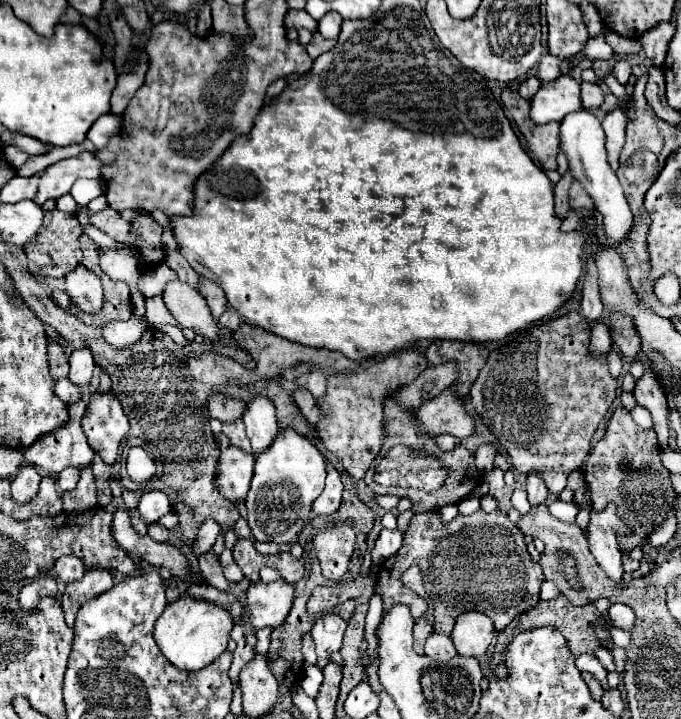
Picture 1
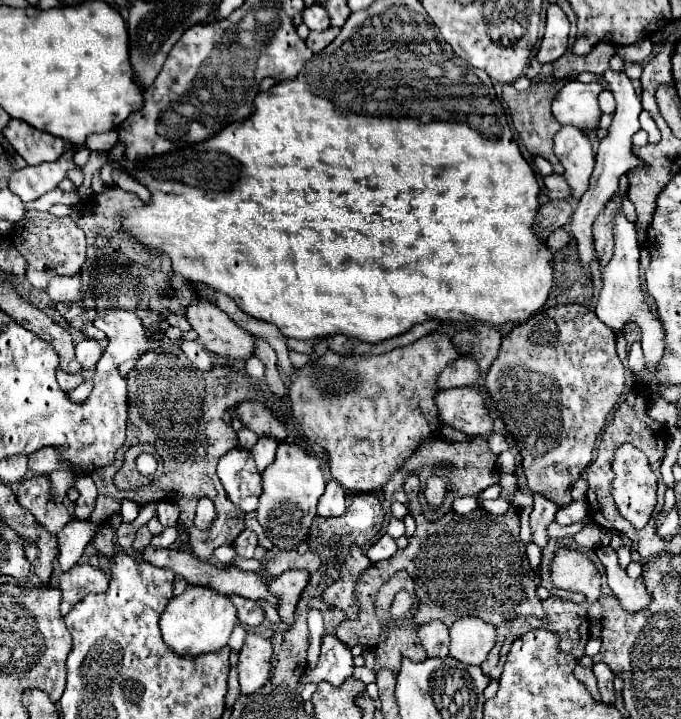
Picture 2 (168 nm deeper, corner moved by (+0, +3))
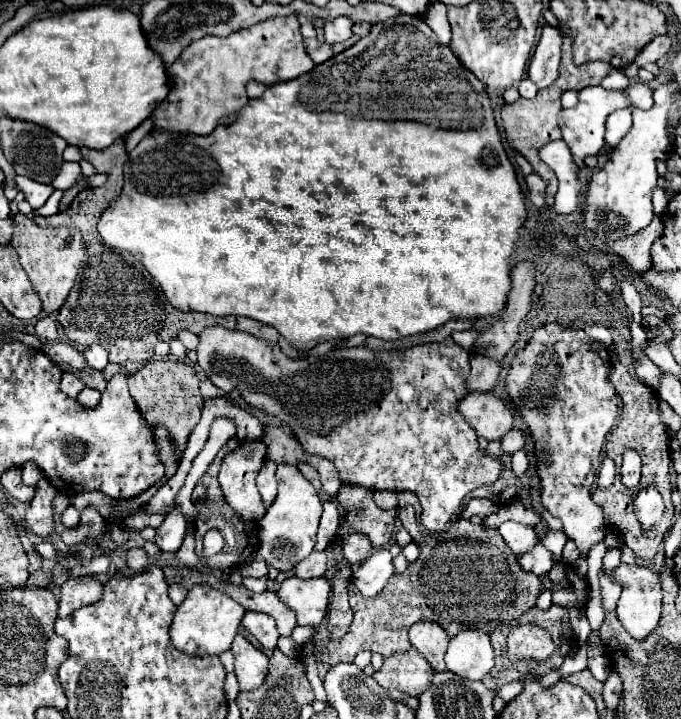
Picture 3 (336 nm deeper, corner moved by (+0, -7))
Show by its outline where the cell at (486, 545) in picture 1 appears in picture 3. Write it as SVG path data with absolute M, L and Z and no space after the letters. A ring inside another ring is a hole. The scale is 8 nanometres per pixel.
M411 505L399 509L399 519L403 527L411 533L411 539L419 545L419 557L417 561L409 563L409 567L403 573L391 575L383 591L375 599L361 597L359 589L355 585L349 585L349 605L353 609L353 623L345 637L325 643L327 653L323 661L327 665L337 665L341 661L351 663L359 651L381 653L383 657L389 657L397 651L409 651L411 643L407 643L407 631L417 621L435 621L447 631L449 637L455 637L463 629L481 629L485 633L493 633L499 621L513 621L519 619L525 611L529 611L541 593L539 577L521 571L517 553L511 551L511 547L503 541L497 529L459 519L445 533L427 533L419 527L415 529L415 515Z

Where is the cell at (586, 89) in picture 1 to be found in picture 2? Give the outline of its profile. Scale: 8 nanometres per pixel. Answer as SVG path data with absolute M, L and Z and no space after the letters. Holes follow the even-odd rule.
M603 91L599 95L599 105L601 105L601 111L607 113L607 115L613 115L615 113L615 101L613 101L613 93L611 91Z

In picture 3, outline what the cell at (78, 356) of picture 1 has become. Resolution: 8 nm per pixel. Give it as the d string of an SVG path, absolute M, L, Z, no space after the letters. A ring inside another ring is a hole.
M91 345L91 347L87 347L87 349L83 351L83 357L85 357L85 361L87 361L89 367L99 369L99 371L103 371L105 365L109 363L109 361L107 361L107 351L105 351L101 345Z

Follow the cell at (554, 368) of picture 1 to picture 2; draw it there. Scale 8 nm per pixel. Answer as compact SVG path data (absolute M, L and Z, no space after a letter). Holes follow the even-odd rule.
M583 305L541 309L503 337L501 351L487 373L485 385L523 457L523 471L531 493L539 493L559 507L569 505L573 501L571 487L591 463L597 435L625 389L625 369L615 353L615 333L601 325L597 315Z

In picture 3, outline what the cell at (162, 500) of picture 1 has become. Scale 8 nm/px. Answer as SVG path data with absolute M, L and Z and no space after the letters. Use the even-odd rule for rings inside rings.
M169 511L165 515L165 521L161 523L161 527L157 529L157 537L155 543L163 549L163 551L177 551L183 543L185 537L185 529L187 529L187 521L185 517L177 511Z

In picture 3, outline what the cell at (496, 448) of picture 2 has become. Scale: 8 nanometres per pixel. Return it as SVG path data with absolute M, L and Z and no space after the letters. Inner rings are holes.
M509 431L503 439L501 439L501 449L503 449L503 453L515 453L515 451L519 451L519 449L523 449L523 445L525 445L525 437L523 437L523 433L521 431Z

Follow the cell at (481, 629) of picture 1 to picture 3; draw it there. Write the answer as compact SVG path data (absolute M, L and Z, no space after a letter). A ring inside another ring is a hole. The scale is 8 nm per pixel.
M461 631L449 641L447 669L465 679L483 679L495 665L491 639L483 631Z

